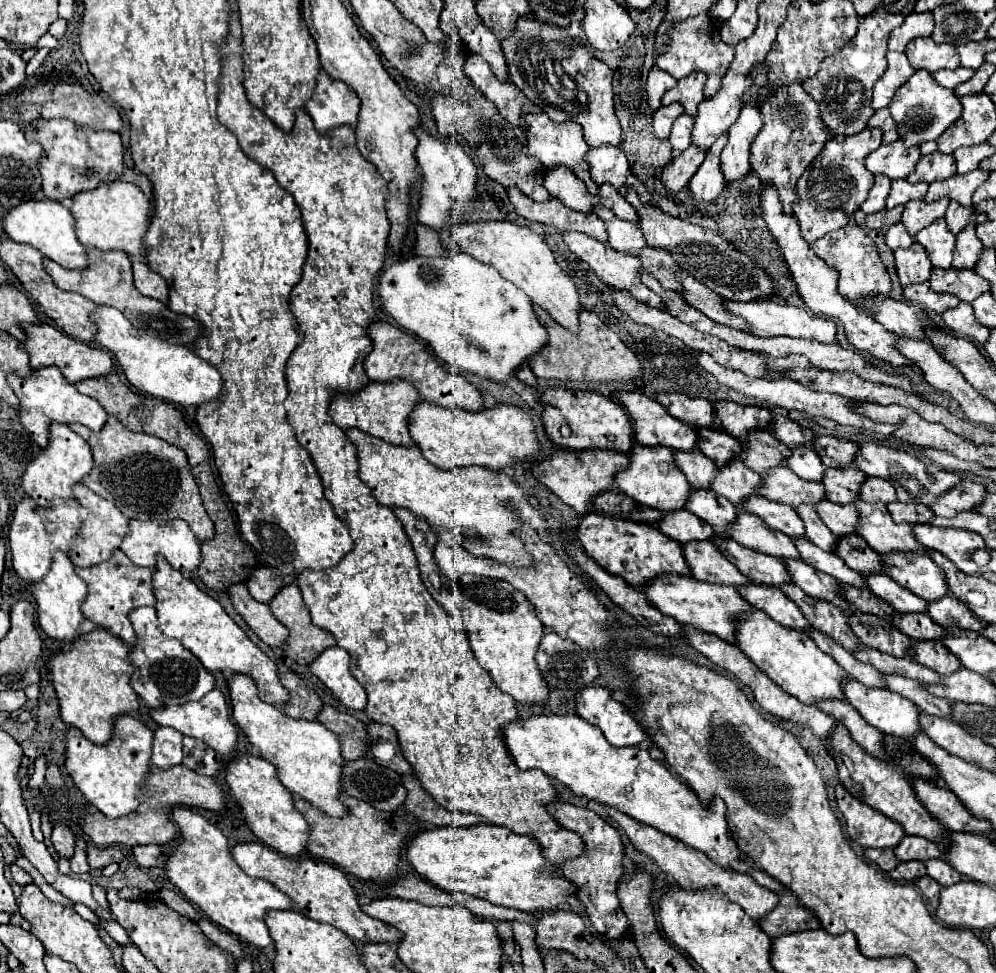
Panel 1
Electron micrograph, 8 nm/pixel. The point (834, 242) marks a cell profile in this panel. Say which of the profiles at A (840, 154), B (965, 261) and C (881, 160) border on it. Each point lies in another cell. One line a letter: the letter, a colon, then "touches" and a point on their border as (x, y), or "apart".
A: touches (830, 231)
B: apart
C: apart

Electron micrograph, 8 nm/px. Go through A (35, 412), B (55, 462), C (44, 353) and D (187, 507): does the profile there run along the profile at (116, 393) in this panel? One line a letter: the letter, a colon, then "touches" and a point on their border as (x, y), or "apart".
A: touches (91, 397)
B: apart
C: touches (93, 376)
D: touches (154, 436)

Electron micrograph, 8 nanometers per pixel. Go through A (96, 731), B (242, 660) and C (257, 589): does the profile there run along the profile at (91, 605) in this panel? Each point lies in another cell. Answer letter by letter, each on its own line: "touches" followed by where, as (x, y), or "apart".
A: touches (116, 636)
B: touches (152, 587)
C: apart

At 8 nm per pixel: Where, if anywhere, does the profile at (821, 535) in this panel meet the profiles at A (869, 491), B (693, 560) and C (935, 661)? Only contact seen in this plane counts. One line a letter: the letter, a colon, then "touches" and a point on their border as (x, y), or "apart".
A: apart
B: apart
C: apart

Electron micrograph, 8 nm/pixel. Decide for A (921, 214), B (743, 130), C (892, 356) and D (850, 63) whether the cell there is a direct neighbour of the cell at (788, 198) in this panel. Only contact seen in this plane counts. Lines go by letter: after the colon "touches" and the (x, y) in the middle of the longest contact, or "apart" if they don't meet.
A: apart
B: touches (758, 131)
C: touches (778, 199)
D: touches (817, 106)

